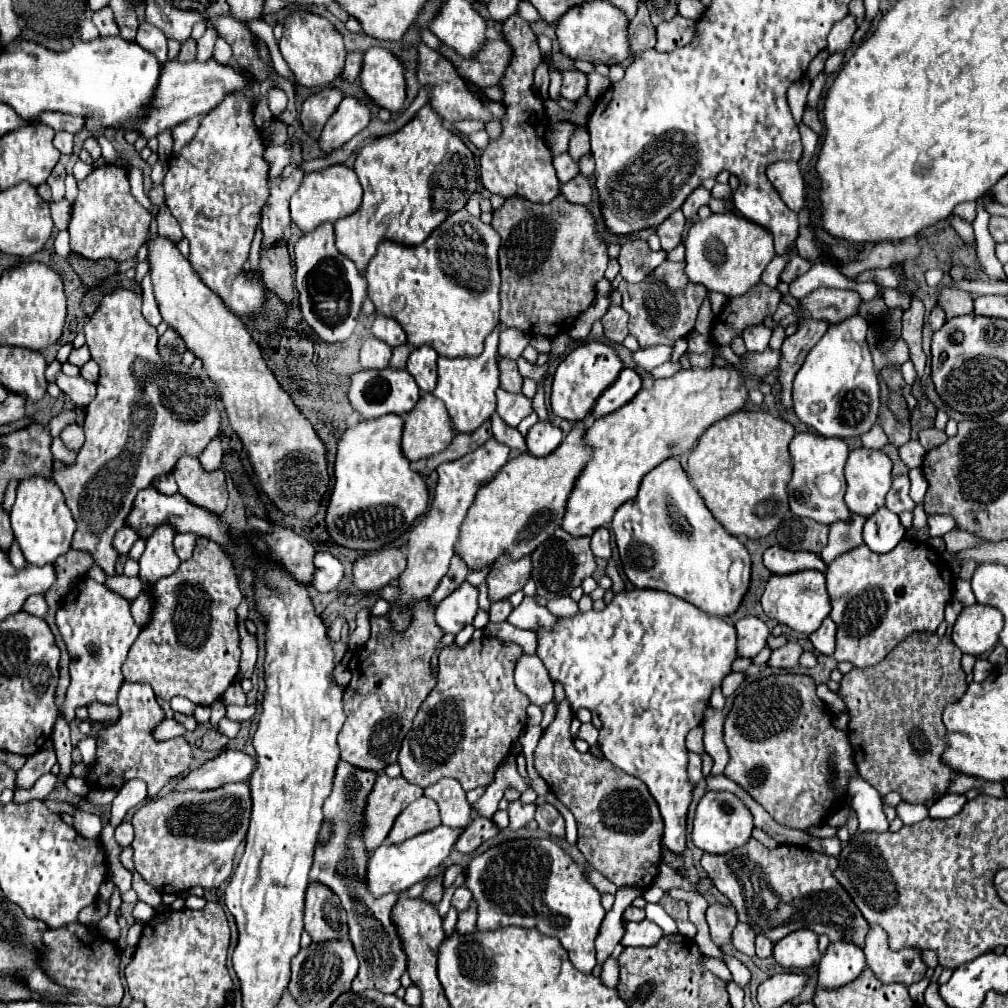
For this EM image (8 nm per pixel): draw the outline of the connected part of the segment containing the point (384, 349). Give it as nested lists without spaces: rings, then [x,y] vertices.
[[[369,337],[361,347],[361,365],[363,369],[383,369],[389,365],[391,347],[381,343],[377,337]]]

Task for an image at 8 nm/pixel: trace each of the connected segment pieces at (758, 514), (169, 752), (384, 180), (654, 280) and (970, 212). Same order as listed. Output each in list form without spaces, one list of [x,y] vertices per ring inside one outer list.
[[[739,411],[739,413],[733,413],[733,415],[729,415],[729,417],[725,417],[725,419],[717,421],[717,423],[713,423],[713,425],[699,437],[699,443],[697,443],[697,447],[691,451],[689,461],[687,461],[687,473],[689,473],[691,483],[697,487],[699,495],[703,497],[705,505],[707,505],[709,511],[713,513],[713,517],[715,517],[731,535],[735,535],[735,537],[745,535],[745,537],[751,537],[751,539],[761,539],[761,537],[769,535],[773,529],[777,529],[777,525],[781,523],[781,519],[783,519],[785,513],[789,511],[789,491],[787,491],[789,471],[791,471],[791,467],[789,467],[789,443],[791,443],[791,439],[793,439],[793,435],[795,435],[795,427],[793,427],[791,423],[783,421],[781,417],[773,417],[773,415],[767,413],[767,411]]]
[[[123,683],[117,705],[121,709],[121,717],[117,723],[99,729],[97,759],[89,767],[85,783],[91,789],[121,789],[129,779],[141,779],[147,783],[147,797],[155,797],[171,779],[179,777],[191,767],[191,745],[185,737],[173,737],[167,741],[155,739],[153,731],[165,719],[165,711],[157,703],[155,693],[147,683]]]
[[[425,103],[425,107],[421,107],[417,115],[399,131],[383,135],[361,147],[355,159],[355,173],[363,187],[363,203],[353,215],[335,221],[335,237],[337,249],[353,259],[359,271],[367,267],[381,239],[391,239],[405,245],[423,243],[435,227],[439,227],[457,209],[463,209],[473,193],[481,191],[477,155],[467,147],[459,133],[445,129],[441,115],[435,115],[431,103]]]
[[[663,261],[655,271],[651,271],[641,283],[621,281],[617,291],[623,295],[623,309],[629,313],[629,333],[639,339],[641,347],[651,345],[673,345],[677,339],[687,337],[699,313],[699,307],[707,295],[705,287],[699,283],[689,283],[685,279],[685,263]]]
[[[965,201],[965,203],[959,203],[955,209],[953,209],[953,213],[957,213],[957,215],[961,215],[965,221],[973,221],[975,219],[975,215],[977,215],[977,211],[975,211],[975,201]]]

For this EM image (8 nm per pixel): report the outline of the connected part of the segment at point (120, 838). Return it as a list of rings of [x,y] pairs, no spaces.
[[[121,823],[117,829],[115,829],[115,841],[121,845],[121,847],[129,847],[133,843],[133,825],[131,823]]]

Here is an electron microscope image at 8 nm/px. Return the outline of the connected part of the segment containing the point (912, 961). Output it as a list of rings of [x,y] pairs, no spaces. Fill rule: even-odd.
[[[871,927],[863,953],[869,969],[881,983],[911,985],[925,977],[927,965],[921,961],[919,949],[891,951],[887,945],[887,935],[881,927]]]

